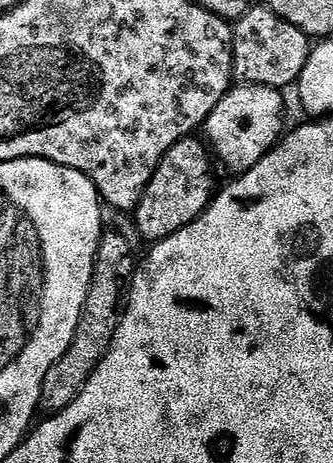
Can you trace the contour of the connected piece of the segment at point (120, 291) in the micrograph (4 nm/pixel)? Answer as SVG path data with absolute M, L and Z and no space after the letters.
M136 223L117 224L114 228L106 227L102 231L101 245L97 251L97 264L93 267L93 281L89 287L87 302L81 315L81 321L75 330L75 338L71 342L71 346L67 346L67 354L59 362L55 362L55 366L51 366L51 370L43 382L41 399L46 405L48 403L57 404L53 406L64 406L68 404L80 392L82 386L88 382L89 375L97 368L97 363L107 354L107 350L117 333L121 315L125 312L125 305L133 286L133 276L139 267L139 257L142 255L141 244L143 245L143 237L141 235L141 229Z

